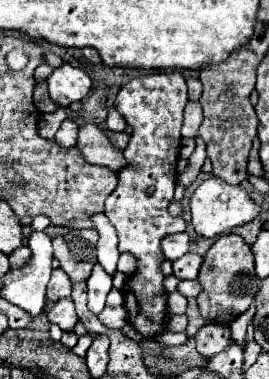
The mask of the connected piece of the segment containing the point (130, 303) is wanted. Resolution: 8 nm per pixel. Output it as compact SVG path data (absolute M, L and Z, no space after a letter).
M161 71L161 73L151 73L143 77L131 79L127 85L121 87L115 107L117 111L125 117L127 125L131 127L131 139L129 145L125 147L125 159L129 165L121 169L119 175L119 185L117 189L107 197L105 203L105 215L117 229L119 237L119 251L121 253L131 253L137 259L137 271L127 279L123 291L125 291L125 309L127 309L127 321L129 325L145 339L145 341L155 341L163 331L165 331L165 321L167 321L167 297L169 293L165 291L165 275L161 273L161 263L165 261L163 251L161 251L161 239L171 233L185 231L185 223L181 223L179 217L169 213L169 203L173 201L173 189L177 183L177 147L181 139L181 125L183 125L183 107L187 103L187 85L185 79L179 71Z

